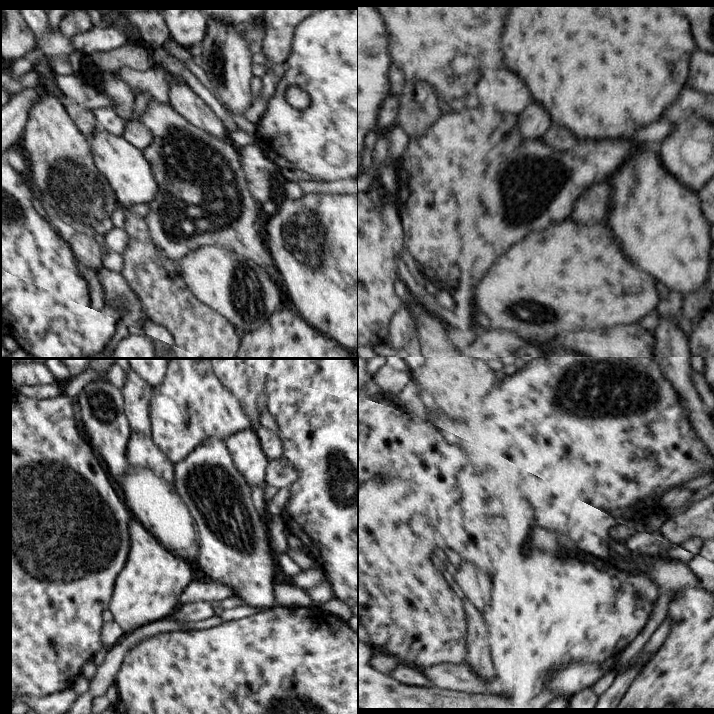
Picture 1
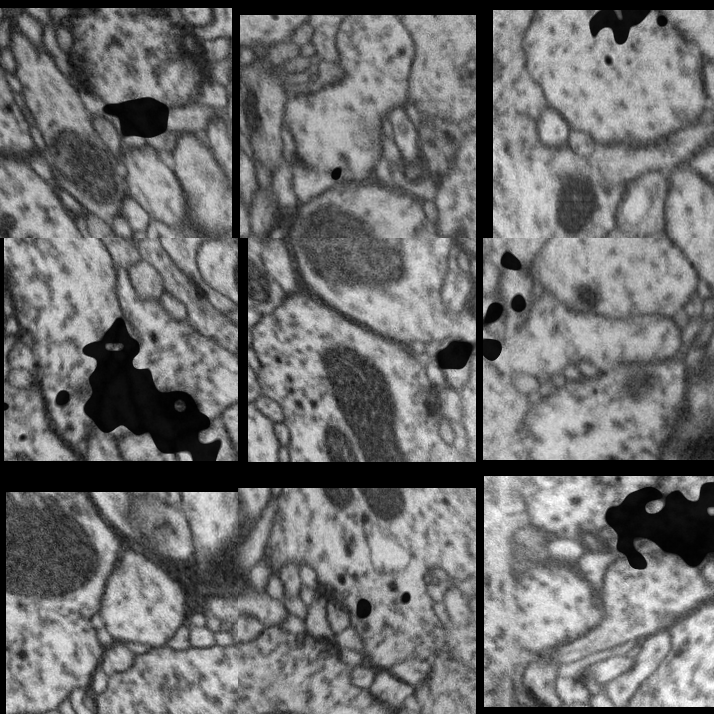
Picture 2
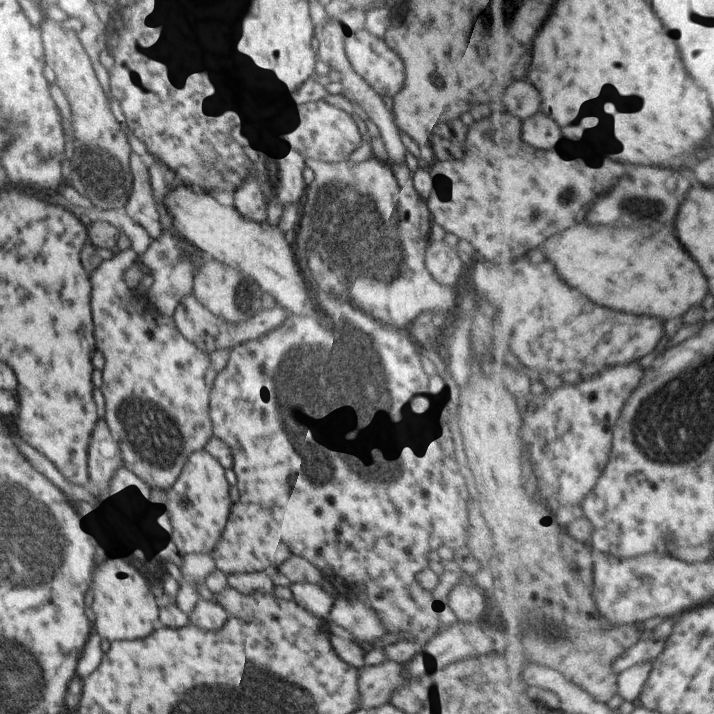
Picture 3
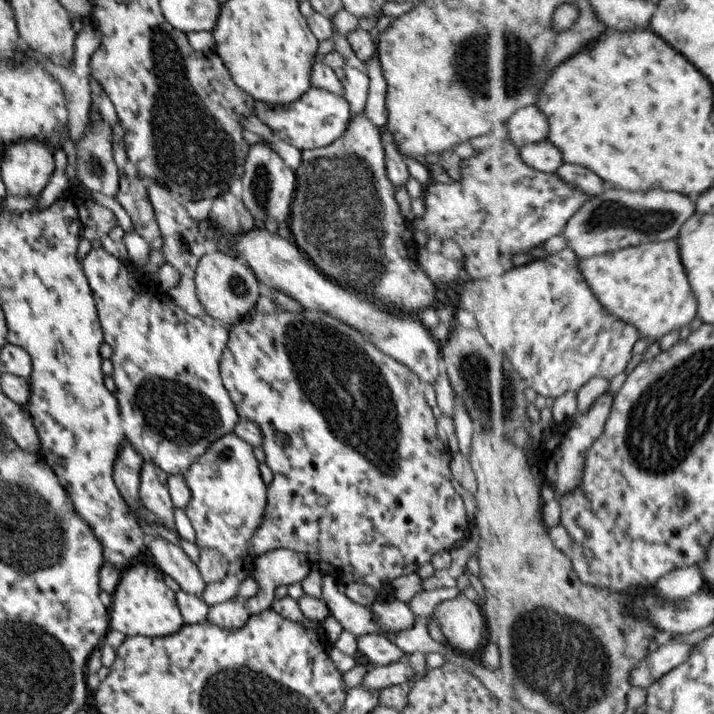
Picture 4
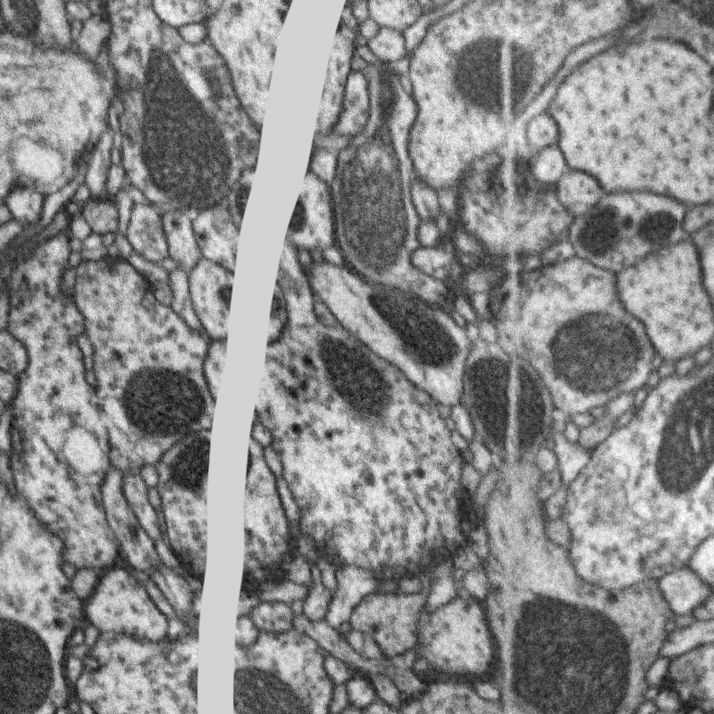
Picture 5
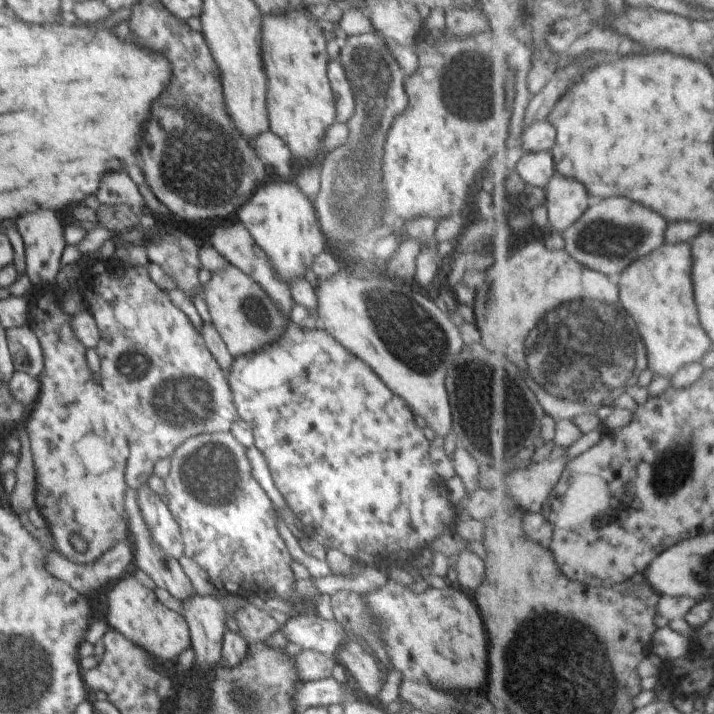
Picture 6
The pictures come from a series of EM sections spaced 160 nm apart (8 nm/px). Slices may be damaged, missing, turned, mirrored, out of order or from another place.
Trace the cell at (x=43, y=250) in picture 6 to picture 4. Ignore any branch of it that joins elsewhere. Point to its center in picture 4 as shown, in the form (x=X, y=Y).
(x=26, y=167)

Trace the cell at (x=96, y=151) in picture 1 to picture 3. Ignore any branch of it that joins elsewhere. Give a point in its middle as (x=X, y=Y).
(x=219, y=232)

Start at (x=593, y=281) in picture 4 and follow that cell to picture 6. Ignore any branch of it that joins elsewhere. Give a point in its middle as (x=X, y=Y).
(x=657, y=290)

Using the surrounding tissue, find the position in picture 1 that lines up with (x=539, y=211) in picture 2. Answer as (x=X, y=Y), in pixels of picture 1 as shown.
(x=491, y=215)

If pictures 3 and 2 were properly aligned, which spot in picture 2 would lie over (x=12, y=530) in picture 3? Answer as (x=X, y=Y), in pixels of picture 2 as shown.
(x=25, y=538)

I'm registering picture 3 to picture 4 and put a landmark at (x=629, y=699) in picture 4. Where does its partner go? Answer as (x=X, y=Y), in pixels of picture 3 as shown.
(x=634, y=677)

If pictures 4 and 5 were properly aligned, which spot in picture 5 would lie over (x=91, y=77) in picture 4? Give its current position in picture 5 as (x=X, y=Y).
(x=93, y=84)

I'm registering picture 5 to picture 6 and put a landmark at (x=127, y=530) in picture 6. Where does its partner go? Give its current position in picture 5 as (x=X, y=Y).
(x=111, y=528)

